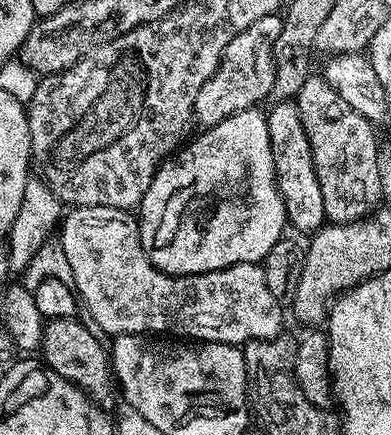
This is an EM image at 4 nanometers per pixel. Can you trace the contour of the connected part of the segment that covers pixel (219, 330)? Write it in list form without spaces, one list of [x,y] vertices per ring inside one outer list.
[[[79,205],[71,208],[63,216],[60,222],[60,234],[62,233],[62,253],[66,256],[66,265],[70,268],[68,274],[85,312],[102,328],[103,334],[117,335],[120,333],[140,333],[143,335],[173,335],[178,339],[193,339],[195,342],[223,341],[226,345],[237,345],[239,347],[252,339],[268,339],[276,337],[283,332],[282,309],[279,298],[268,291],[268,283],[264,280],[264,271],[258,263],[240,263],[227,269],[213,269],[211,273],[193,273],[187,277],[171,277],[169,273],[161,273],[148,259],[148,255],[142,249],[142,240],[138,230],[138,219],[133,212],[116,207],[104,207],[103,205]]]

